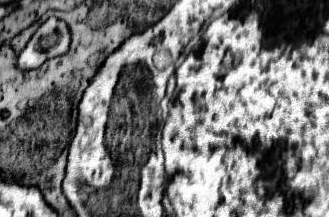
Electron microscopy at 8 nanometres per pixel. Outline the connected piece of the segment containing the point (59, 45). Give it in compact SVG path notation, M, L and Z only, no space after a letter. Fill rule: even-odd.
M49 18L27 42L25 50L17 58L19 70L35 70L43 62L65 54L69 48L69 28L57 18Z

